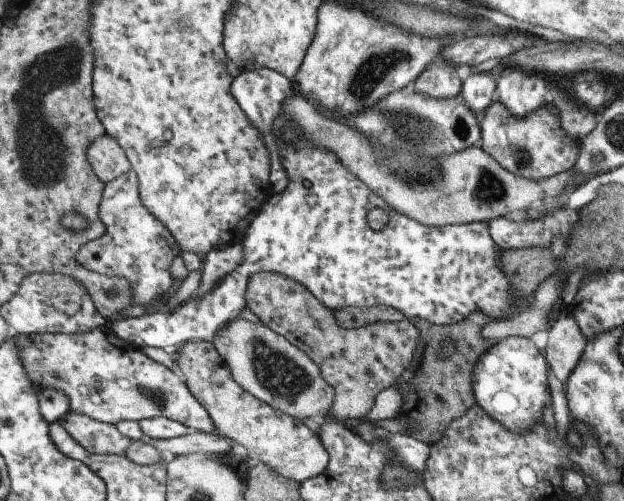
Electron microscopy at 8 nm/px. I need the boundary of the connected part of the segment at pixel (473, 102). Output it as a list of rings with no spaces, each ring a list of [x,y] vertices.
[[[479,71],[471,73],[462,82],[462,95],[469,109],[480,117],[489,109],[489,105],[497,98],[497,82],[490,71]]]

